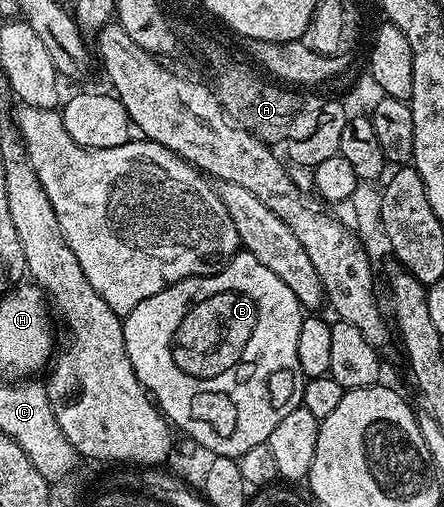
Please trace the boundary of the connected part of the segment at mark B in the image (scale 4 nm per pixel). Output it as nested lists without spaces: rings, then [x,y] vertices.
[[[240,251],[223,266],[222,269],[208,273],[205,277],[186,277],[183,281],[173,283],[157,295],[149,295],[133,311],[129,311],[123,318],[123,334],[125,335],[125,351],[129,351],[129,363],[133,363],[133,371],[144,389],[159,406],[164,417],[180,434],[186,435],[196,442],[200,450],[208,449],[208,454],[216,457],[233,457],[238,459],[249,451],[249,447],[266,445],[269,435],[273,435],[277,423],[289,415],[289,411],[300,408],[303,404],[303,382],[305,380],[301,372],[301,359],[297,359],[297,335],[301,335],[301,323],[305,316],[305,310],[300,305],[297,295],[265,267],[254,255],[246,251]]]

